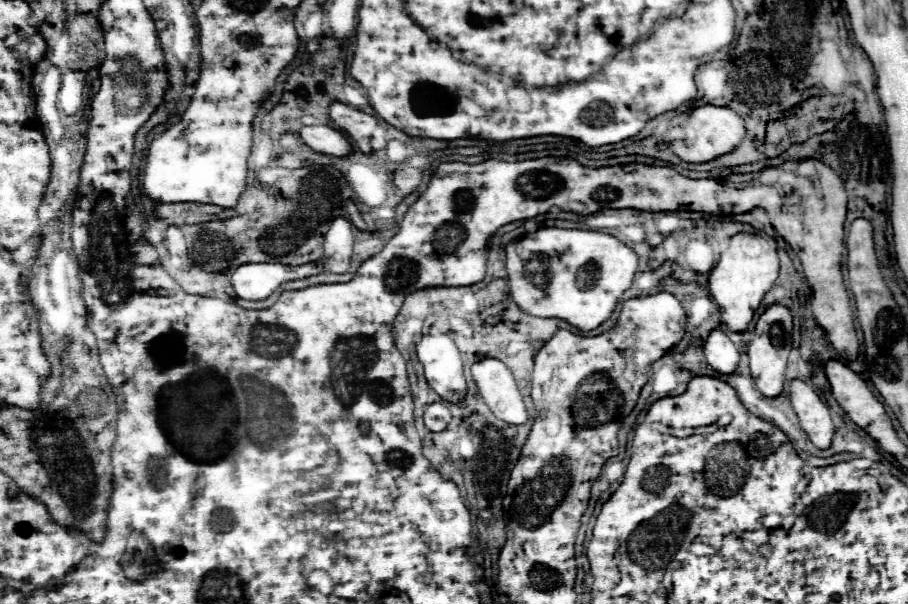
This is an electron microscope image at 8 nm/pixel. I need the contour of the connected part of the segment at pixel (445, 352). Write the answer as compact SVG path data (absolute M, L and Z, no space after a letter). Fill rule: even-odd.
M424 335L416 351L428 385L444 401L460 403L466 397L466 379L456 343L448 335Z

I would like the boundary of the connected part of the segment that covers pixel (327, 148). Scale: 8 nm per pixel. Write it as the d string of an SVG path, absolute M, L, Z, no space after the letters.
M308 125L302 127L298 133L302 141L318 153L336 155L336 157L350 153L350 143L346 141L346 137L330 125Z

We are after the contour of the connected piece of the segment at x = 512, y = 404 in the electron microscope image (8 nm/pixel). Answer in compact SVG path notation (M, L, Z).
M488 357L474 363L472 377L478 385L480 397L498 419L512 425L522 425L528 421L516 381L502 361Z

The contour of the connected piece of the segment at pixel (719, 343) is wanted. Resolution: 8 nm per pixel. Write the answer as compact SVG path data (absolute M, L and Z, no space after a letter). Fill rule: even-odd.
M712 331L710 337L704 343L704 355L708 365L720 373L720 375L730 375L738 367L738 349L736 345L720 331Z

